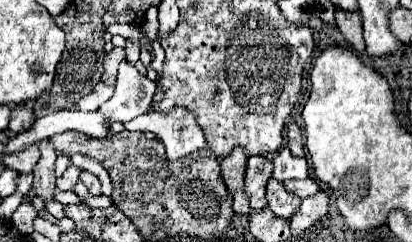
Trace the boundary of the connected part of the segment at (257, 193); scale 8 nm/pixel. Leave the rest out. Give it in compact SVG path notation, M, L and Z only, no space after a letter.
M250 157L246 169L246 195L250 197L252 209L264 209L266 201L266 183L272 177L272 163L264 157Z

